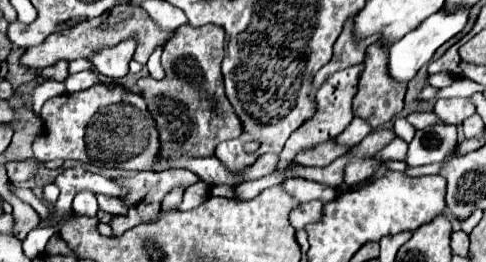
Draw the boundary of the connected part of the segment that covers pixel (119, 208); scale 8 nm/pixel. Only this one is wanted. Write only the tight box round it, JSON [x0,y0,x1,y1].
[97,194,127,214]

